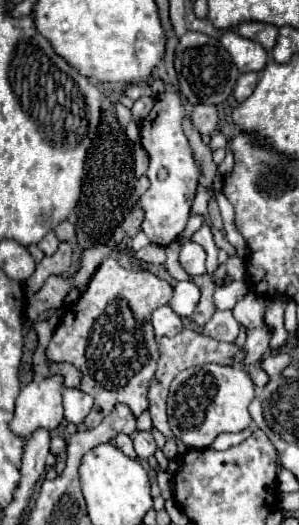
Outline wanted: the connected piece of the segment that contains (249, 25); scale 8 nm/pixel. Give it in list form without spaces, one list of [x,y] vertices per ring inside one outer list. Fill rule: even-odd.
[[[245,21],[237,27],[237,33],[247,37],[247,39],[253,39],[253,41],[259,41],[267,51],[271,51],[275,47],[275,41],[277,41],[277,33],[279,29],[275,25],[269,25],[269,23],[259,23],[259,21]]]

